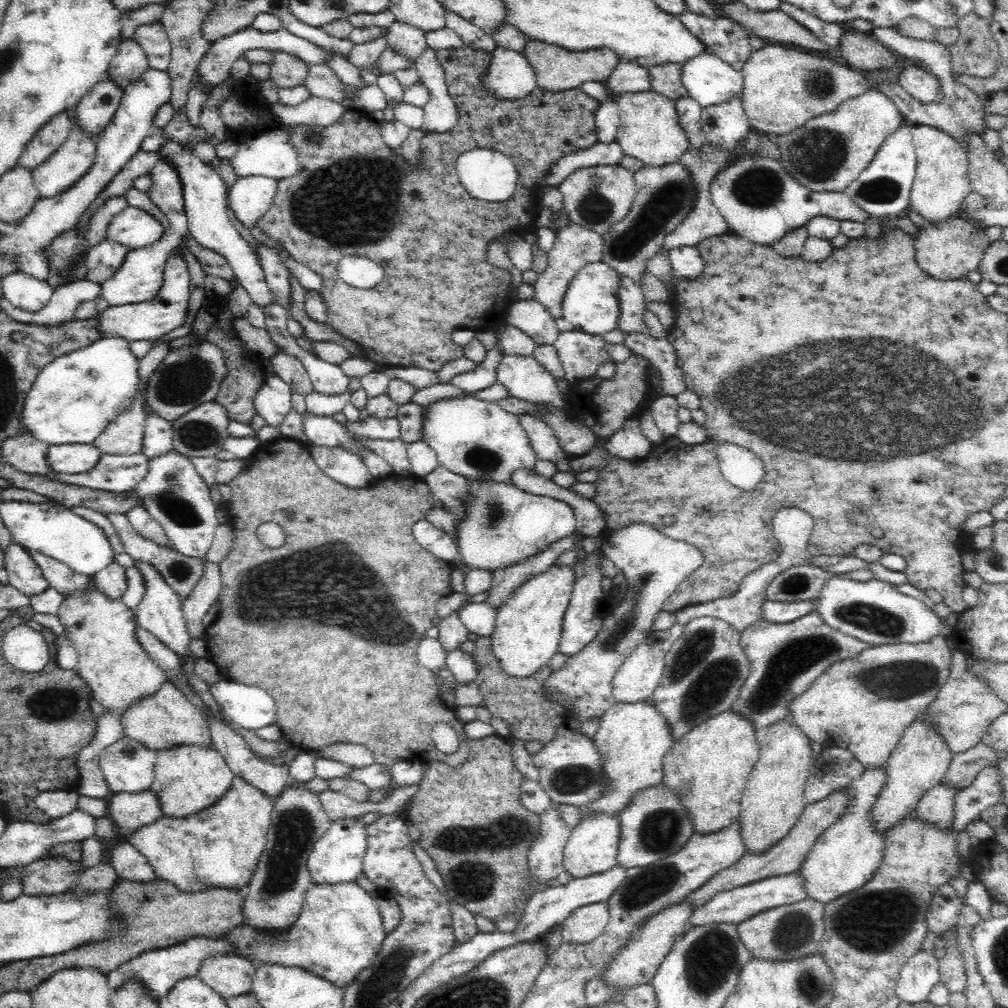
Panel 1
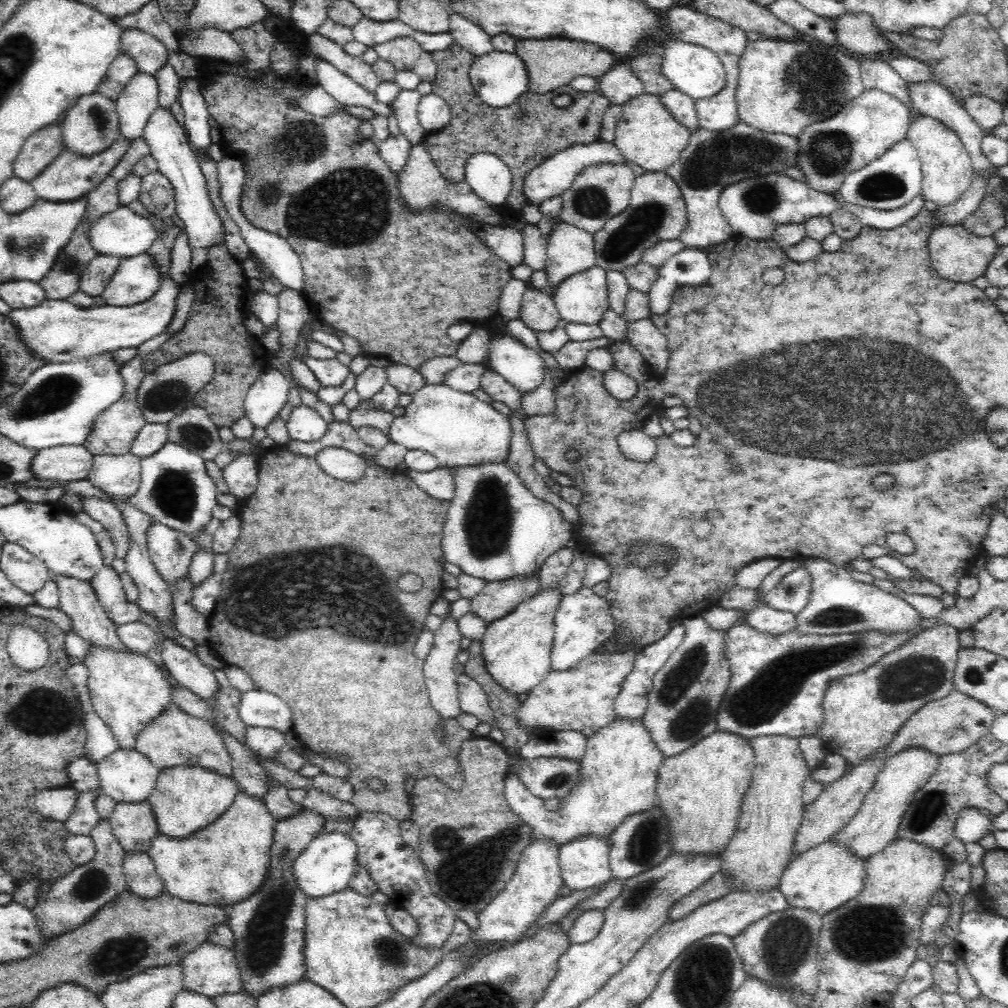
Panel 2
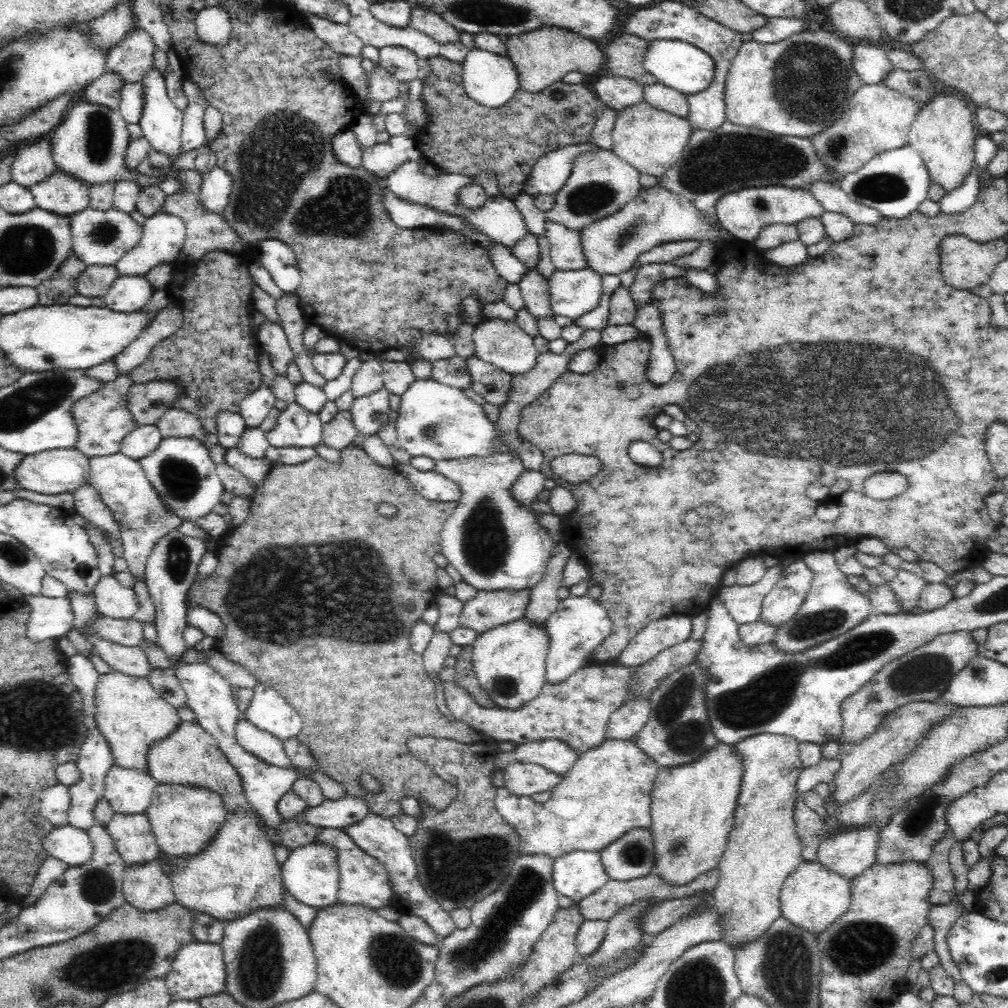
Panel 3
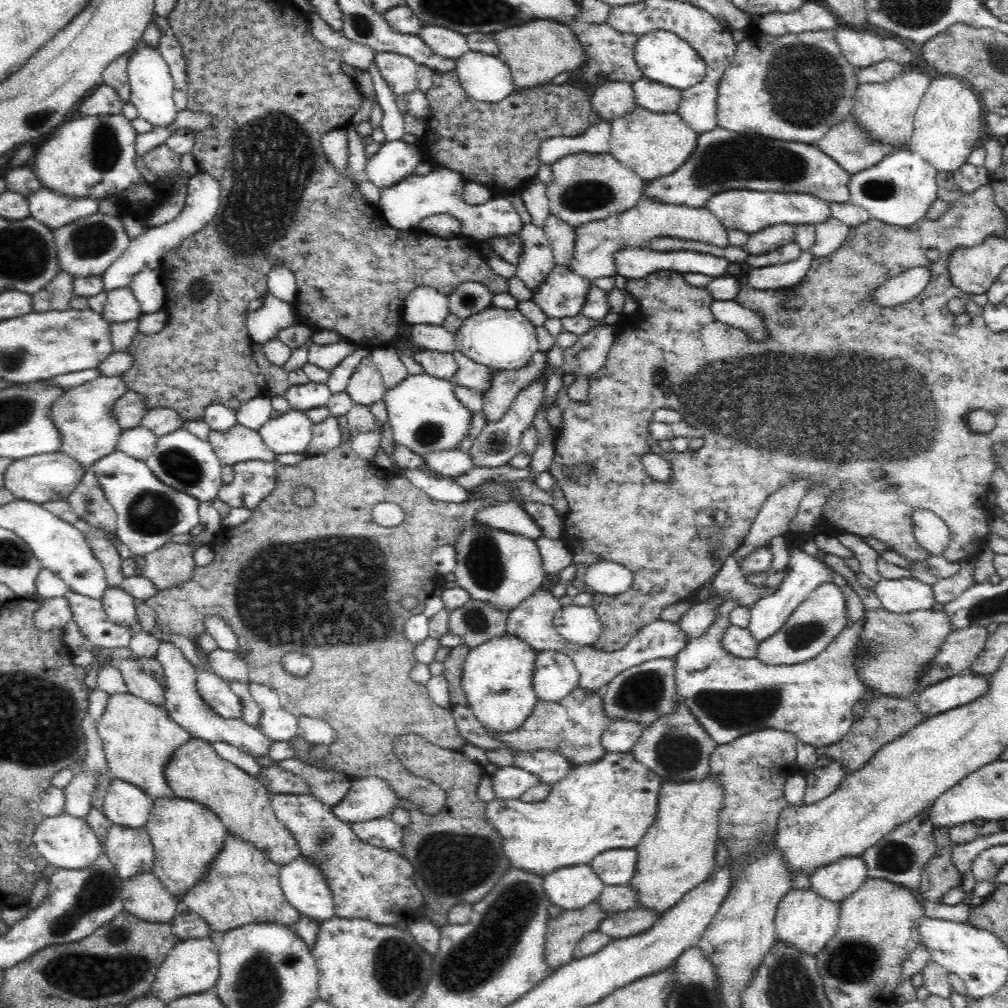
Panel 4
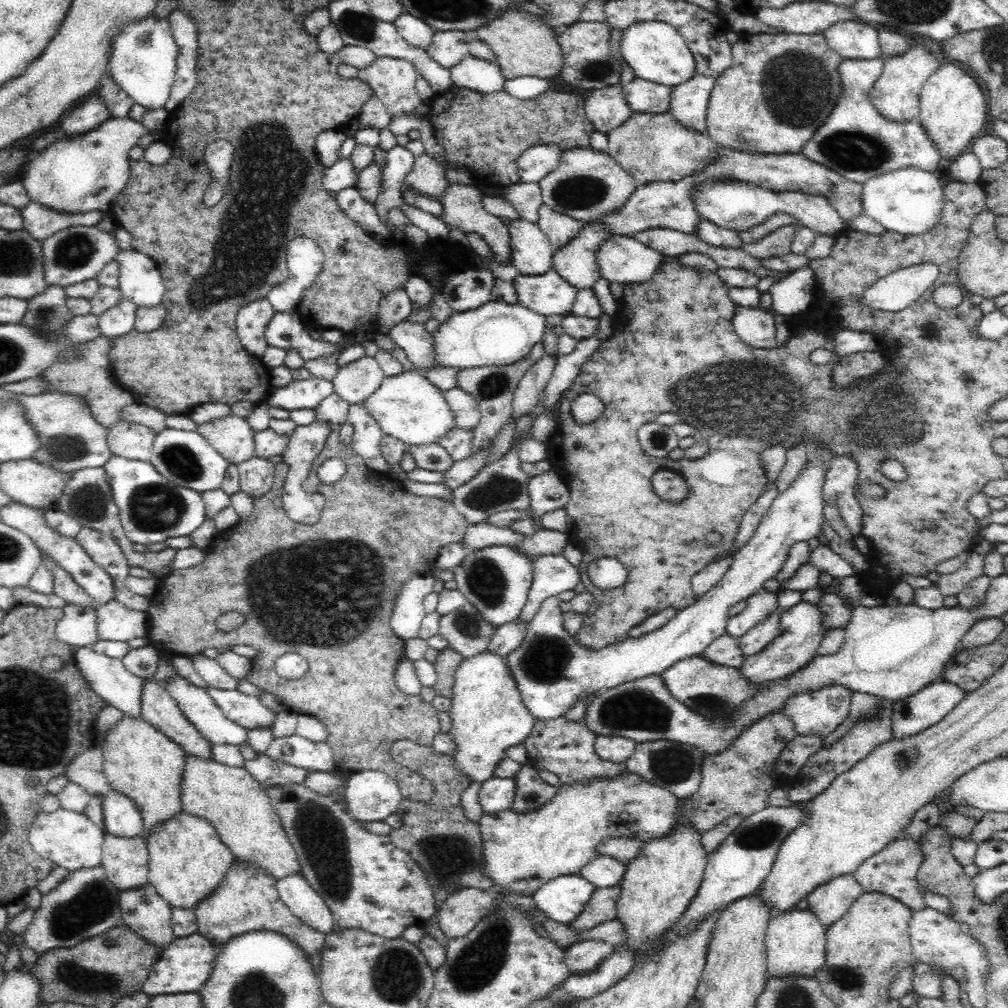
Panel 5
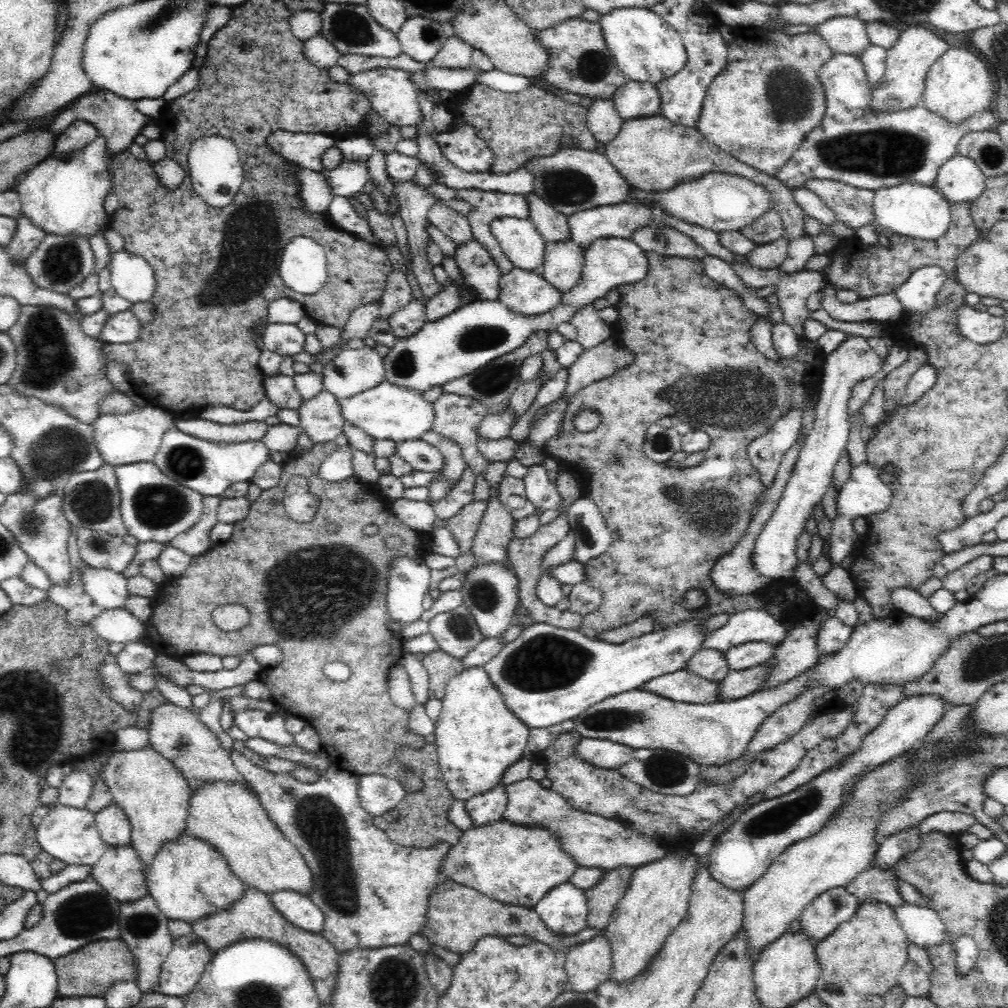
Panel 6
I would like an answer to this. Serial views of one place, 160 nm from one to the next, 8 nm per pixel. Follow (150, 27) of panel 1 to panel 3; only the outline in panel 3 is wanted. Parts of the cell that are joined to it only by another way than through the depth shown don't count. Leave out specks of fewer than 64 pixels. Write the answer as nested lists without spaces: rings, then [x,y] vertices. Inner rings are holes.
[[[143,28],[130,30],[122,36],[122,40],[118,40],[118,44],[114,44],[114,48],[108,53],[107,70],[117,72],[125,83],[133,83],[134,80],[140,83],[144,75],[154,68],[153,56],[156,51],[157,46],[148,32]]]

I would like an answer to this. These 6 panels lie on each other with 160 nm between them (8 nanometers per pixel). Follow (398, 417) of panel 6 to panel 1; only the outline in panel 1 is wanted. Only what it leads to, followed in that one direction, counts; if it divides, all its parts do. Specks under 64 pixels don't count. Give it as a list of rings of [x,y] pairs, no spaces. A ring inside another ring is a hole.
[[[472,395],[453,399],[444,399],[425,407],[422,441],[435,450],[440,466],[466,477],[471,482],[492,481],[494,483],[512,483],[515,470],[532,471],[537,461],[530,437],[522,428],[519,417],[506,412],[497,402],[480,400]],[[368,415],[362,420],[344,420],[345,429],[356,438],[370,438],[371,440],[397,440],[400,437],[397,417],[378,418]]]

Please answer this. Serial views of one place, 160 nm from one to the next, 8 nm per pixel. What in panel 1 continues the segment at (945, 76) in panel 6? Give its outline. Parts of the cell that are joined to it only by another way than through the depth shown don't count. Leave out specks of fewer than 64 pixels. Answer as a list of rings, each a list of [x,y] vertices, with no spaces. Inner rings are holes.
[[[924,125],[913,126],[911,135],[917,164],[910,192],[908,212],[917,212],[924,220],[929,220],[930,224],[940,223],[958,216],[963,208],[965,198],[970,194],[969,160],[962,145],[944,131]]]

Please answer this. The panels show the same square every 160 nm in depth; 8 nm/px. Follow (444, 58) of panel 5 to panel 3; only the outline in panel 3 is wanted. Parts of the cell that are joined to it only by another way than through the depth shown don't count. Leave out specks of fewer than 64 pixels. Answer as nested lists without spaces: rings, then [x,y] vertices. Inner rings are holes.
[[[410,1],[410,20],[408,22],[412,28],[426,33],[440,44],[459,41],[457,28],[448,24],[437,12],[432,12],[417,2]]]

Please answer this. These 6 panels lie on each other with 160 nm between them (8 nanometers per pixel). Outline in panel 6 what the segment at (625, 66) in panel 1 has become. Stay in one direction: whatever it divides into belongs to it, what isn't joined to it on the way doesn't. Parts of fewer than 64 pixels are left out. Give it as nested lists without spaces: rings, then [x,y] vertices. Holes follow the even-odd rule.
[[[594,98],[586,101],[587,125],[597,142],[606,144],[618,134],[624,122],[613,99]]]

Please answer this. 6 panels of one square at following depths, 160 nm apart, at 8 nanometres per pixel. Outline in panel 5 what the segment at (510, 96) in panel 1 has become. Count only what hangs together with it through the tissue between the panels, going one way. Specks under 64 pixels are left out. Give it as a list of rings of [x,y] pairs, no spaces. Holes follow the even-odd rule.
[[[465,56],[458,64],[449,68],[452,82],[479,94],[496,94],[505,91],[505,76],[496,62]]]

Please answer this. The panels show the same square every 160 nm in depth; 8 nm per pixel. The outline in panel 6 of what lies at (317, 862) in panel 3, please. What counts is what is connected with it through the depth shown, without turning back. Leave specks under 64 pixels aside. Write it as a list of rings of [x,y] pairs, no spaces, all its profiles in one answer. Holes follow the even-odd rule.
[[[284,888],[272,893],[270,900],[288,923],[314,934],[322,932],[326,917],[308,894]]]

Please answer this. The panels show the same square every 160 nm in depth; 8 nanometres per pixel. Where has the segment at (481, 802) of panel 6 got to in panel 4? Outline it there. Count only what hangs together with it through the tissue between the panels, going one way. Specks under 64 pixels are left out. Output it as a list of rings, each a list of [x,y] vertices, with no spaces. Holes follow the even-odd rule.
[[[514,764],[496,769],[491,778],[494,793],[500,799],[520,799],[522,794],[541,783],[540,778]]]

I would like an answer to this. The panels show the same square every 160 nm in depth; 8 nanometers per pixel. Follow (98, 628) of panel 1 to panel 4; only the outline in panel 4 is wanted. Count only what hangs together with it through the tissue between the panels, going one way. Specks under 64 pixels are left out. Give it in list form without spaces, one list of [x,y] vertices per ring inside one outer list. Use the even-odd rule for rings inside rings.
[[[128,691],[114,692],[108,695],[106,708],[96,722],[96,728],[109,764],[109,776],[134,784],[153,800],[173,795],[163,776],[162,764],[166,764],[174,748],[182,746],[191,736],[173,721],[164,705],[152,704]]]

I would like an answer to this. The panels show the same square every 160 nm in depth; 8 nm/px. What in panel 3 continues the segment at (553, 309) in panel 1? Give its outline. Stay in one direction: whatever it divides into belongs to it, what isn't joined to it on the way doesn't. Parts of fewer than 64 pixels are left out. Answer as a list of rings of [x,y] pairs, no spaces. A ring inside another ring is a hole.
[[[546,221],[545,235],[550,244],[550,259],[556,271],[585,269],[588,264],[581,241],[581,231]]]

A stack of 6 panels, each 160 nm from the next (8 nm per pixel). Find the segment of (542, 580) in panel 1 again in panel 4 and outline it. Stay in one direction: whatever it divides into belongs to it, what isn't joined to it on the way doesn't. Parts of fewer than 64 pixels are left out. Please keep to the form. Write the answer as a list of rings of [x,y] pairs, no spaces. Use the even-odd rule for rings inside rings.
[[[507,632],[470,649],[463,664],[462,684],[469,708],[485,728],[512,732],[530,716],[539,699],[533,685],[537,656],[536,648]]]

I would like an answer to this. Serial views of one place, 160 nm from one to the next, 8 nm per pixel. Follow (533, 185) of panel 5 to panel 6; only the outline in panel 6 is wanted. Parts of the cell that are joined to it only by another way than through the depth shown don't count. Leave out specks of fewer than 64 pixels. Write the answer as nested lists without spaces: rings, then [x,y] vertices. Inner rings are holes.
[[[464,188],[457,189],[457,198],[465,200],[467,204],[473,206],[473,209],[466,215],[471,231],[472,236],[478,245],[482,245],[492,261],[496,262],[498,266],[498,271],[500,271],[500,276],[503,274],[508,274],[515,266],[512,264],[512,261],[504,254],[504,251],[501,249],[499,242],[495,239],[495,236],[490,230],[490,221],[491,219],[500,218],[500,217],[514,217],[517,219],[528,219],[529,218],[529,202],[525,197],[527,194],[510,194],[509,192],[492,192],[488,190],[478,190],[474,188]]]

